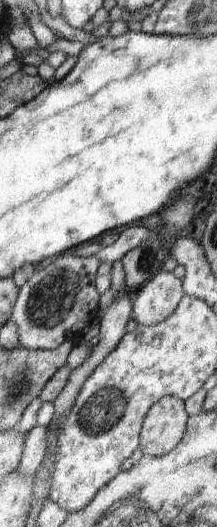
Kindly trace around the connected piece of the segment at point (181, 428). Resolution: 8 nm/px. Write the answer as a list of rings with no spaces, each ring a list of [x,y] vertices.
[[[174,396],[159,399],[142,422],[139,448],[143,455],[162,457],[182,441],[189,415],[185,403]]]

